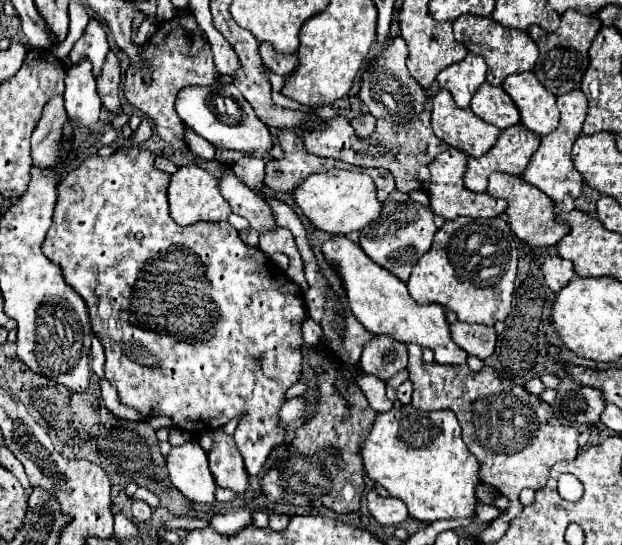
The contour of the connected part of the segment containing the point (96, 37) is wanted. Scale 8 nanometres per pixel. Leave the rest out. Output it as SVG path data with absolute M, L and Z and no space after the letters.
M91 19L85 33L81 35L81 39L73 45L69 59L73 63L81 63L83 59L91 61L93 65L93 75L95 79L101 75L105 57L109 51L109 43L107 43L107 33L103 29L103 25L99 23L99 19Z

